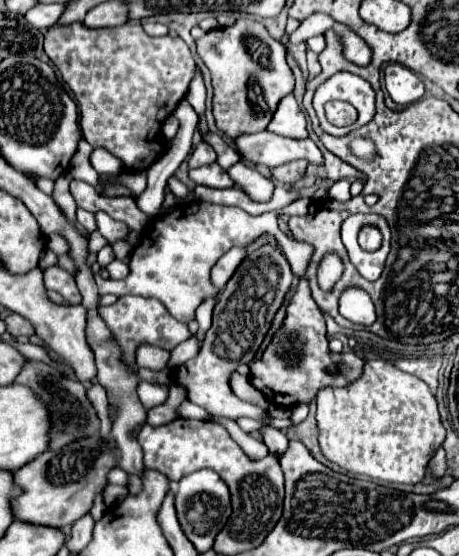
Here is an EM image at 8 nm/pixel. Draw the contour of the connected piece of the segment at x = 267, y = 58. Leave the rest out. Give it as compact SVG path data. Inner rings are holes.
M240 18L234 26L210 30L196 44L198 56L212 76L212 114L216 126L232 140L244 132L266 130L278 102L292 92L294 76L286 64L286 46L274 40L254 18Z

